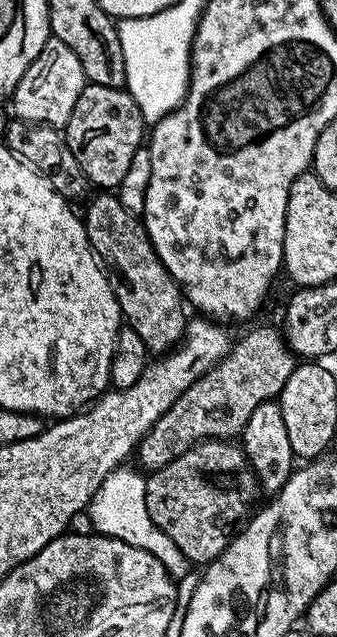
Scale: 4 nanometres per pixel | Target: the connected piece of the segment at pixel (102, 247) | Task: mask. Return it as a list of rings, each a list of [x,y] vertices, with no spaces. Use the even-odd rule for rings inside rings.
[[[116,193],[95,194],[88,199],[90,202],[85,214],[83,210],[89,247],[109,275],[109,283],[115,292],[121,317],[127,323],[128,329],[139,332],[150,355],[164,356],[185,337],[187,313],[185,314],[181,288],[171,276],[171,272],[167,272],[163,260],[159,260],[145,230],[144,221],[138,215],[127,212],[127,208],[123,208],[123,204],[117,199]]]

